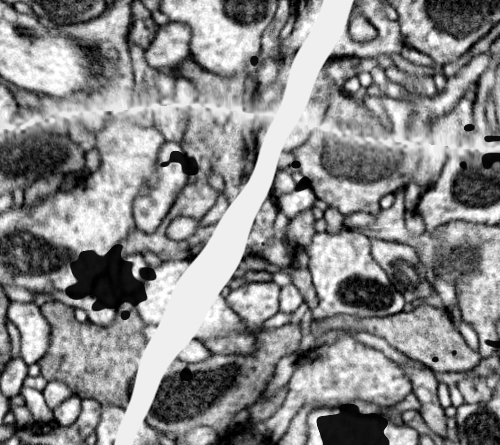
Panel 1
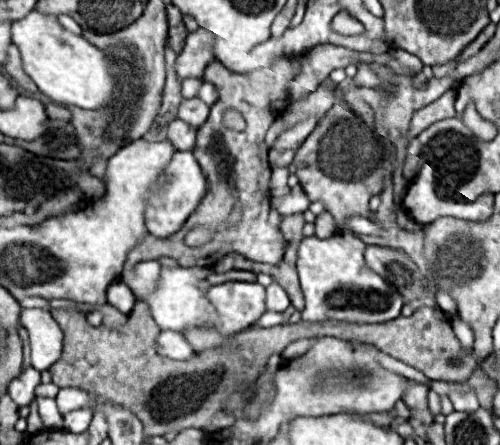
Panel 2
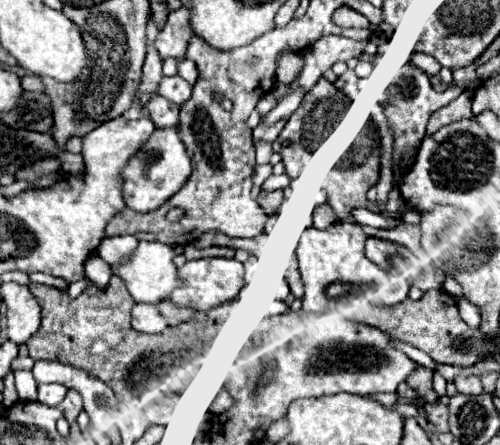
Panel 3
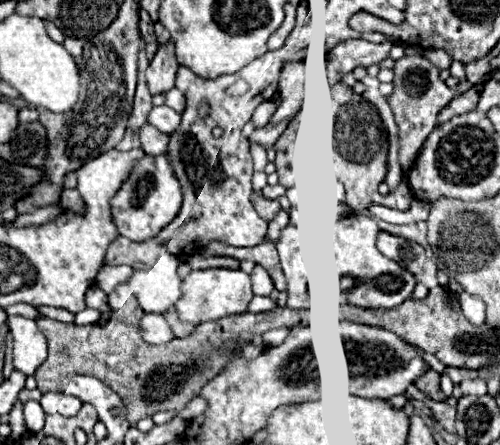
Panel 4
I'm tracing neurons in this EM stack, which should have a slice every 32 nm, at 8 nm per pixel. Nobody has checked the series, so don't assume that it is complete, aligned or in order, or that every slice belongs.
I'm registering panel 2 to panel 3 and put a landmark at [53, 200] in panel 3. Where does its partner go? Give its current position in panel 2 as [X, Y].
[77, 228]

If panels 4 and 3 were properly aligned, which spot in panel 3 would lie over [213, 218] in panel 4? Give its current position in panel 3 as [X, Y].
[211, 210]

